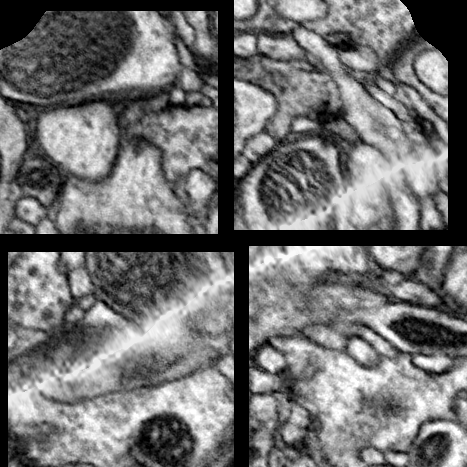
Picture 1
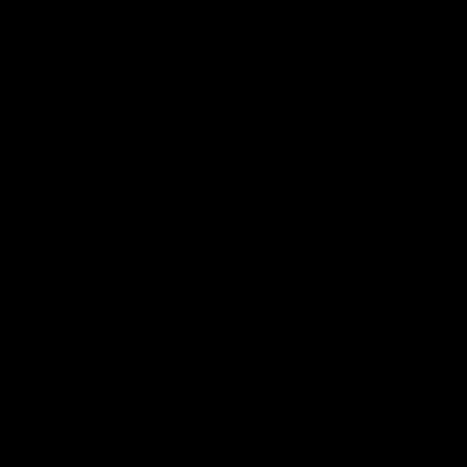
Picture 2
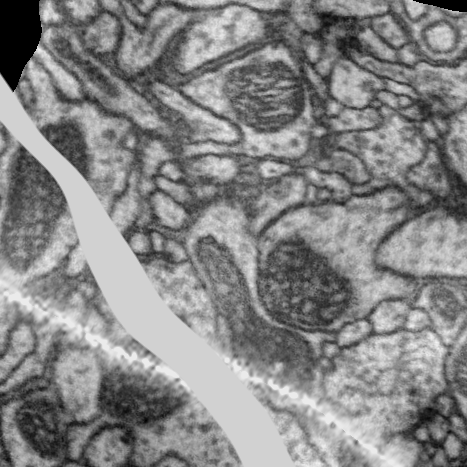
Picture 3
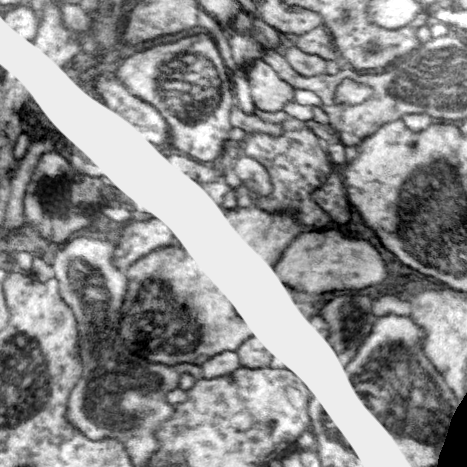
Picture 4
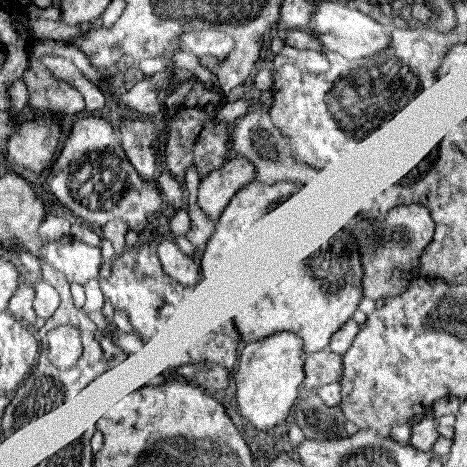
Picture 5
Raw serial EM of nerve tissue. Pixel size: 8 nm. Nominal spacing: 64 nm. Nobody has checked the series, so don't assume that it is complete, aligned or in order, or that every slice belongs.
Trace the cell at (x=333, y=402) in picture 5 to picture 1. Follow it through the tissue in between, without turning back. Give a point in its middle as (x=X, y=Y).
(x=29, y=209)

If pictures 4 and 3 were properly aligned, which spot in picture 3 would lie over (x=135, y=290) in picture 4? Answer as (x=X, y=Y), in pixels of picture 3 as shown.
(x=264, y=266)

